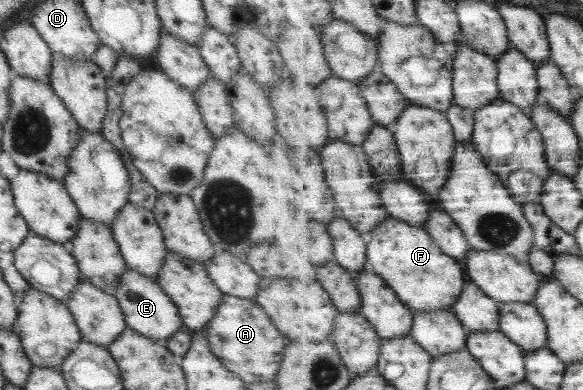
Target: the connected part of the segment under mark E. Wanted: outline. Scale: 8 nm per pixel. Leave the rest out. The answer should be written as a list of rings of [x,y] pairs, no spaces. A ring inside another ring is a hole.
[[[127,269],[121,274],[121,281],[116,286],[114,296],[120,304],[126,325],[141,336],[156,340],[158,343],[165,343],[174,333],[184,328],[178,308],[155,279]]]

